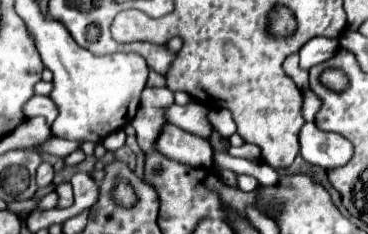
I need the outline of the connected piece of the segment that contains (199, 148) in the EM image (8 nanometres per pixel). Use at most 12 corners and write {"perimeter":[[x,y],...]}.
{"perimeter":[[166,124],[158,150],[190,166],[208,166],[208,142]]}

